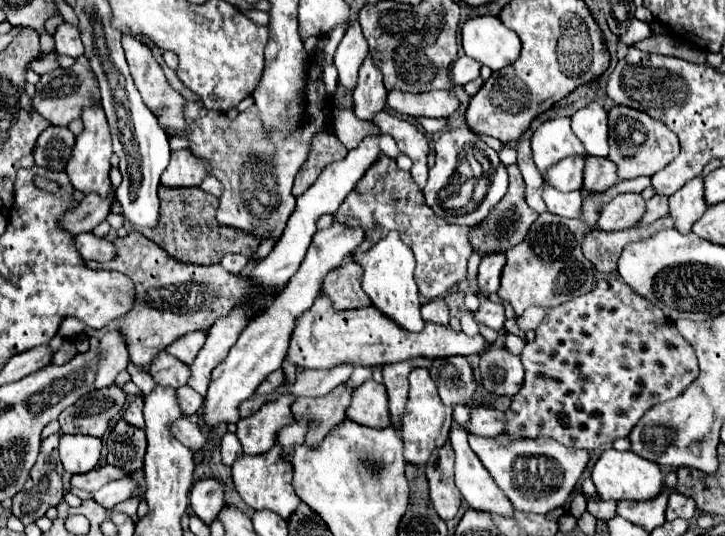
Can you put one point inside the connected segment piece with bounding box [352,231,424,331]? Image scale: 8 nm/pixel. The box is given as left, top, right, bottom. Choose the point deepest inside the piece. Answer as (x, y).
(388, 266)

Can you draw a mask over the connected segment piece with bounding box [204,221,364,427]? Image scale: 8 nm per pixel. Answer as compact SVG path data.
M334 221L332 227L318 231L308 247L308 253L298 269L298 273L288 281L288 285L278 293L278 297L268 305L264 311L260 311L252 323L242 331L240 339L230 349L228 357L212 371L212 383L206 393L206 407L204 407L204 421L206 425L214 427L218 423L236 423L236 405L240 405L244 399L252 397L256 387L268 377L268 373L276 371L288 353L288 345L292 339L292 329L296 325L296 319L306 313L318 295L322 293L324 277L340 267L346 257L364 241L364 229L362 227L350 227L346 223Z

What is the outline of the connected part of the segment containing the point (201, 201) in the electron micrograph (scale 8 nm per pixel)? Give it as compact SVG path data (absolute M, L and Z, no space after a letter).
M160 187L158 195L160 195L160 227L153 230L140 229L138 232L152 239L170 257L192 265L214 265L220 263L220 259L230 253L242 253L250 257L258 247L258 239L254 239L252 235L244 235L244 231L232 231L230 227L220 227L218 223L212 223L218 207L218 197L204 193L200 187L188 187L188 189Z

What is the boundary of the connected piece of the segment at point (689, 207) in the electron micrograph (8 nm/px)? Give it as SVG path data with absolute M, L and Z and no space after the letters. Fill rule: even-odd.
M702 175L690 179L680 191L670 197L670 215L676 219L676 229L680 229L680 233L688 233L692 225L704 215L704 211L706 199Z

